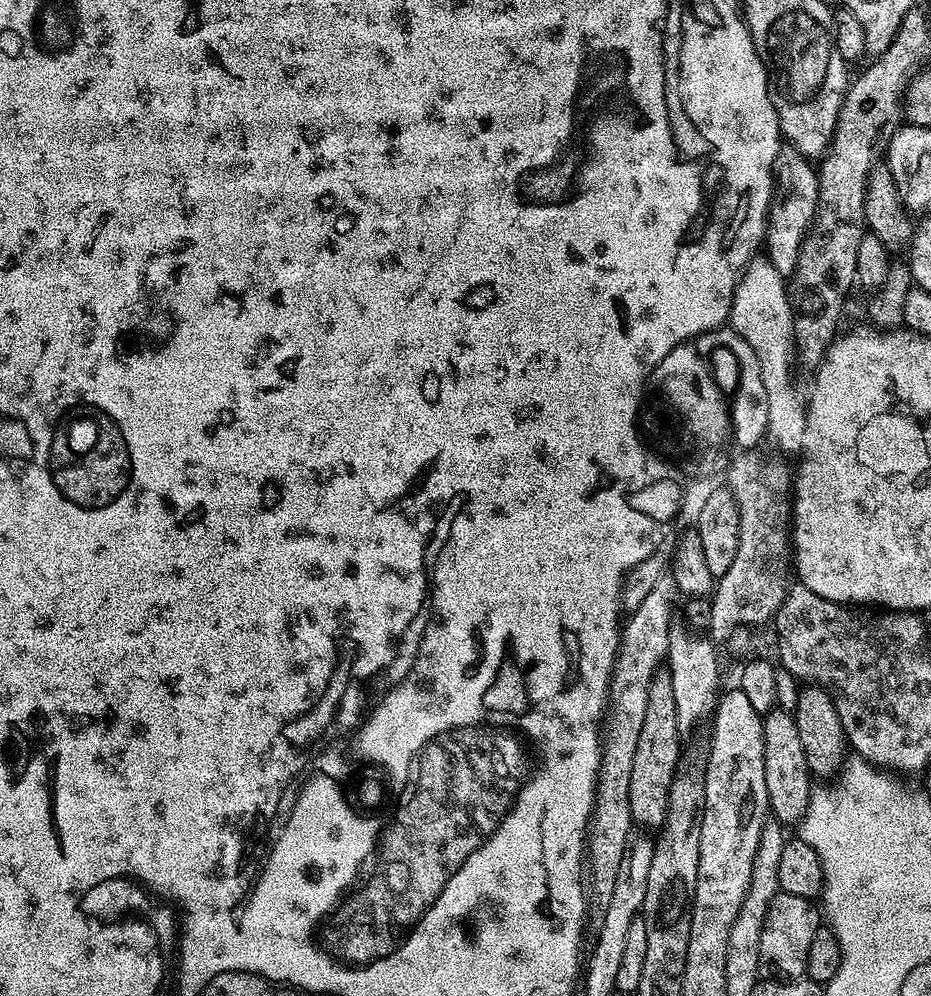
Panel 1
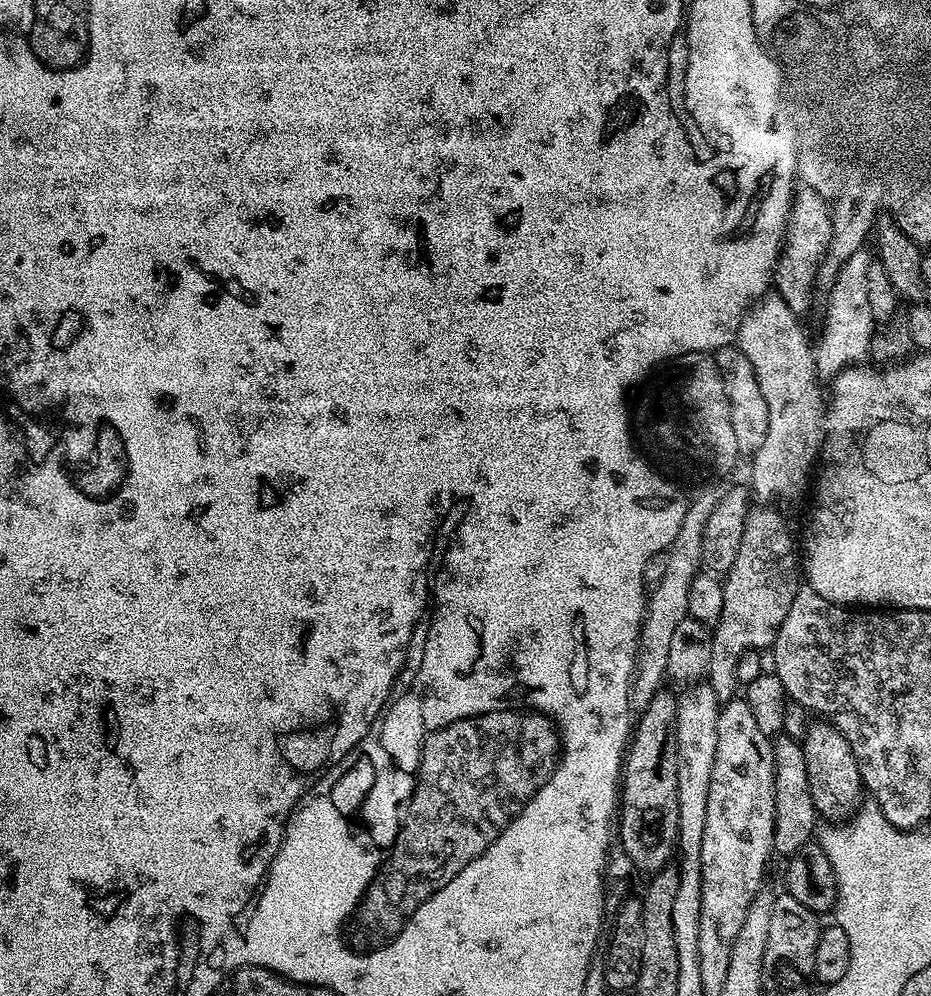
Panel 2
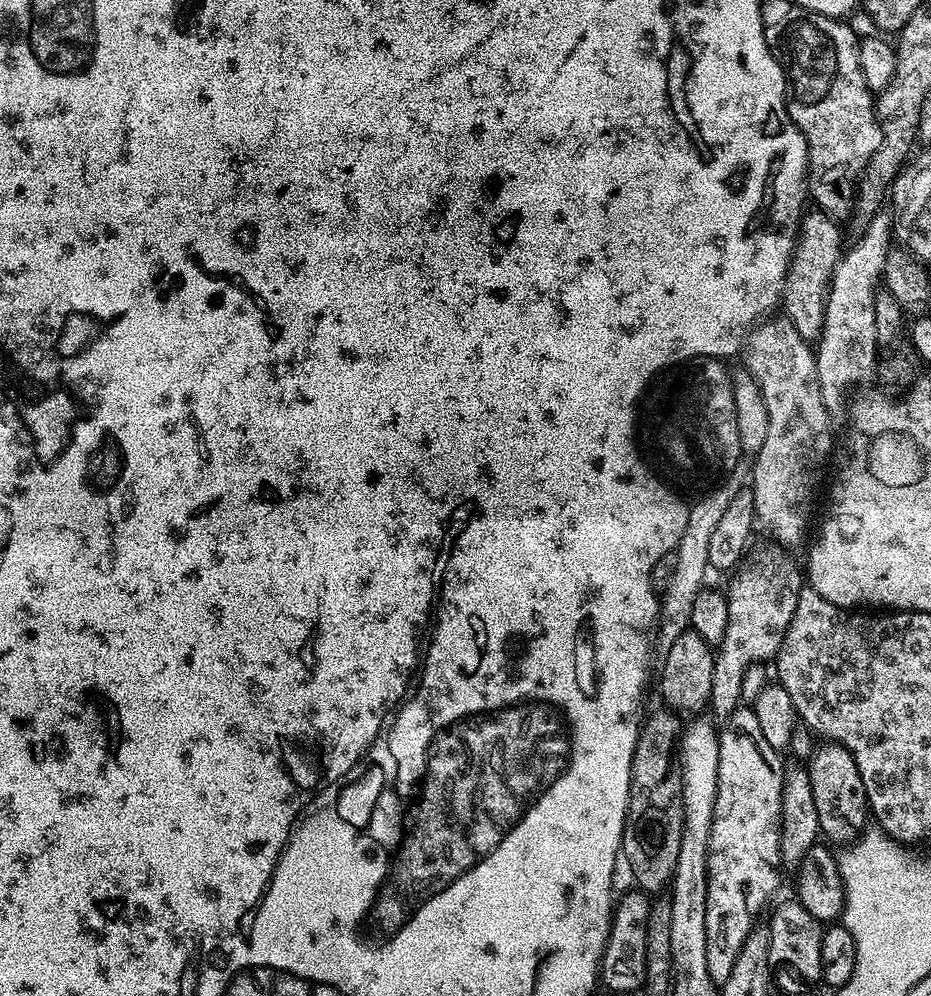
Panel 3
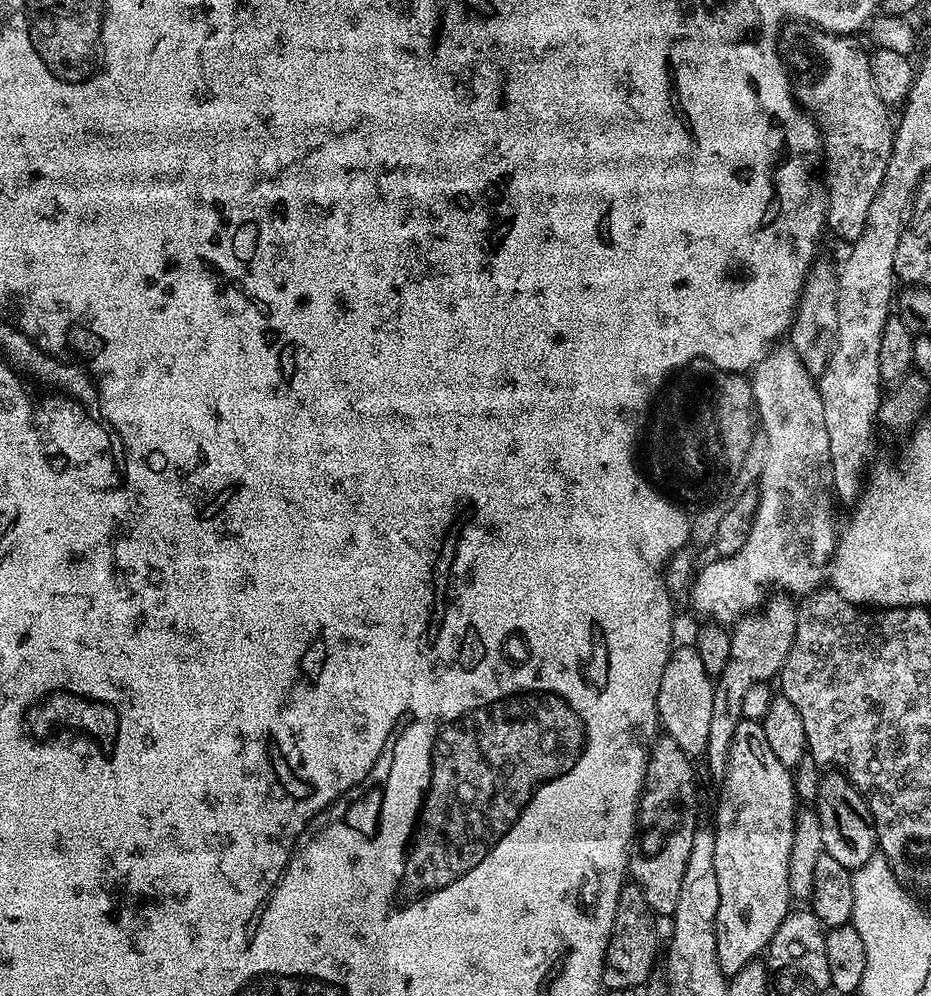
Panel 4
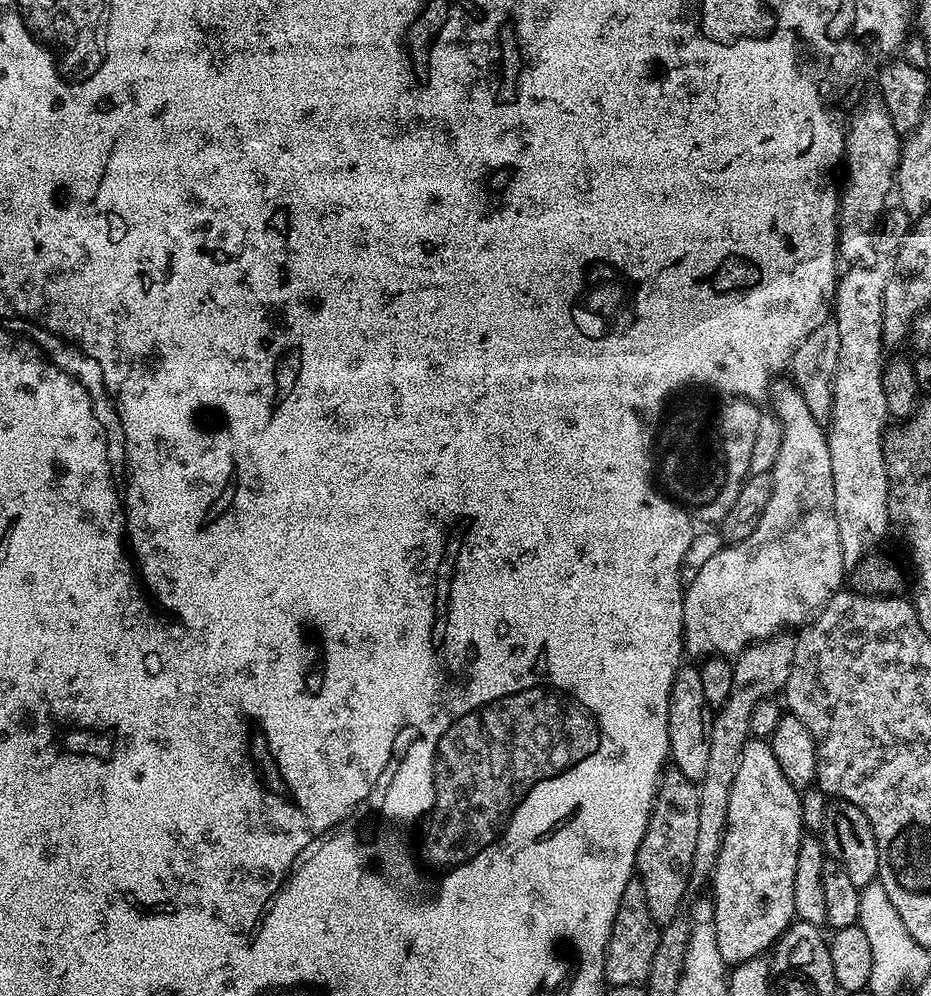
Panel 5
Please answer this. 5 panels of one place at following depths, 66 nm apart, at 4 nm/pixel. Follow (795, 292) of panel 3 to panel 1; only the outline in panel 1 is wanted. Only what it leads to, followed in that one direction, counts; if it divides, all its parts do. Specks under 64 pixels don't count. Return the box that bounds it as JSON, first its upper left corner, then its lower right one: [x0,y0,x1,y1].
[766,146,820,278]

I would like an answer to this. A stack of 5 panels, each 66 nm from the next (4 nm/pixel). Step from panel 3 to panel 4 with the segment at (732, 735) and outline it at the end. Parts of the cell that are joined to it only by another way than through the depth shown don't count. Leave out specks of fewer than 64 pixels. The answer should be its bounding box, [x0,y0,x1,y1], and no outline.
[714,719,798,978]

